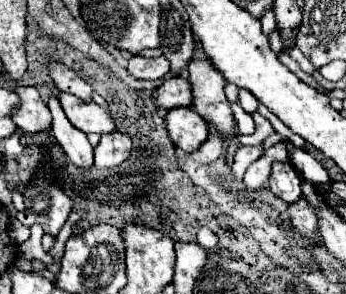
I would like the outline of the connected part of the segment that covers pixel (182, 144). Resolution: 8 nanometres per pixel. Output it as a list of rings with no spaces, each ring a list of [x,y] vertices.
[[[192,107],[170,109],[164,123],[174,147],[186,153],[192,153],[208,139],[208,123]]]

